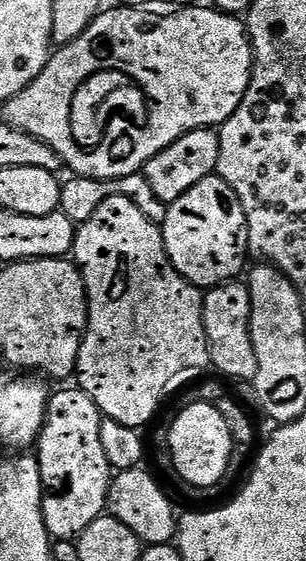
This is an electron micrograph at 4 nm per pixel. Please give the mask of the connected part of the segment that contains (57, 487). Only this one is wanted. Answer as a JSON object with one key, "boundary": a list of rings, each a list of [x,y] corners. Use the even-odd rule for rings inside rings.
{"boundary":[[[78,386],[56,391],[47,407],[47,421],[37,441],[37,459],[43,479],[43,517],[47,531],[56,541],[74,541],[84,530],[104,515],[107,508],[107,491],[111,488],[113,469],[106,457],[105,446],[101,442],[101,430],[105,417],[103,411]]]}

